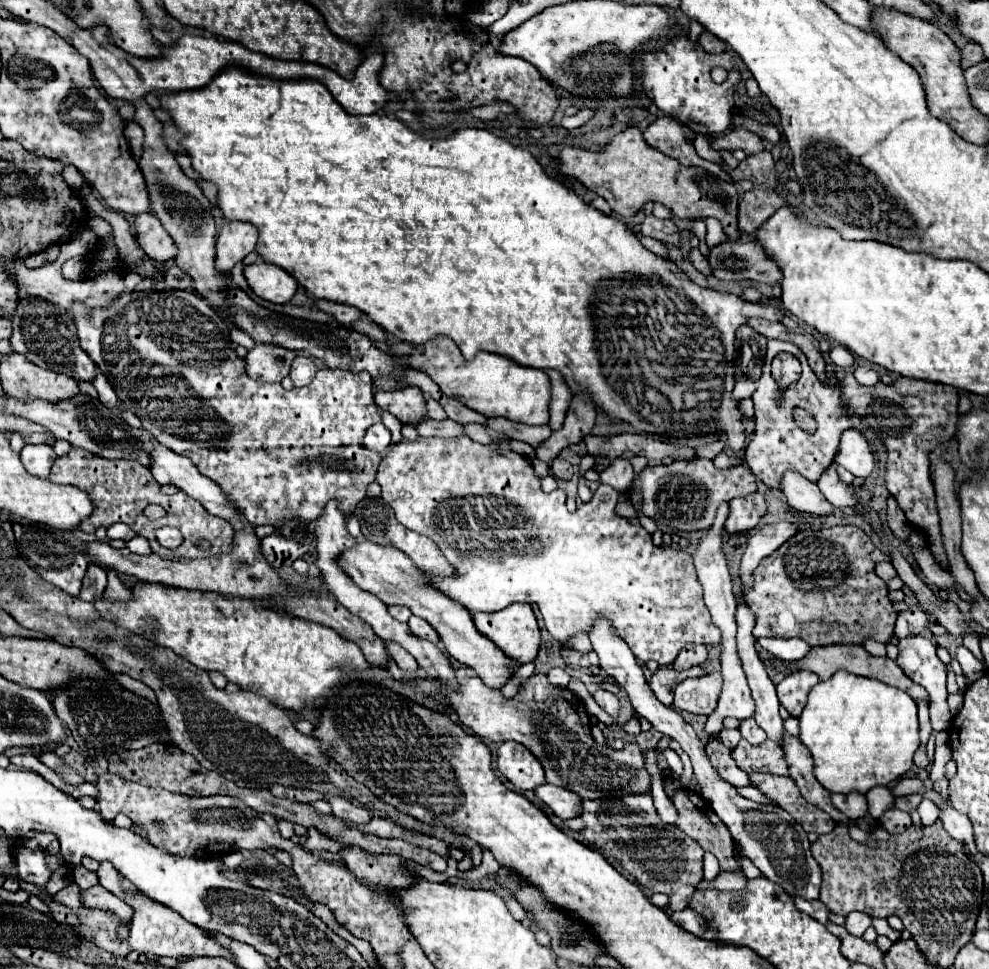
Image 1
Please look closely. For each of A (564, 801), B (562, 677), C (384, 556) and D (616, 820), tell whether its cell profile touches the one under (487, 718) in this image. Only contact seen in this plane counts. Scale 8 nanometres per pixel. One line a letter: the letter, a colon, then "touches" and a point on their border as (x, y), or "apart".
A: touches (566, 788)
B: touches (553, 684)
C: touches (481, 678)
D: touches (616, 797)

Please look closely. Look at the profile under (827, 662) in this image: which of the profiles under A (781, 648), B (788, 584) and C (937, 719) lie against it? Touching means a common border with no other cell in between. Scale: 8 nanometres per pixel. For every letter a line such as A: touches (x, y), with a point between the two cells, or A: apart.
A: touches (805, 654)
B: touches (838, 643)
C: touches (912, 680)

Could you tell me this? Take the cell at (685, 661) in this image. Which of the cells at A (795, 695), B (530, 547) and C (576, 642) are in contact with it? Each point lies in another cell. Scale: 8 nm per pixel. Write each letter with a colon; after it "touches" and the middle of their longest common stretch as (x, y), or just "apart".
A: apart
B: touches (687, 645)
C: apart

